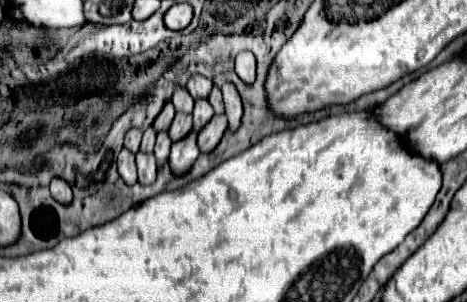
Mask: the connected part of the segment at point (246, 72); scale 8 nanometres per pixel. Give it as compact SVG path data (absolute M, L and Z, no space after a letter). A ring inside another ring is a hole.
M248 51L238 53L238 57L236 57L236 73L246 85L252 85L254 77L256 77L256 59L254 59L254 55L250 55Z

